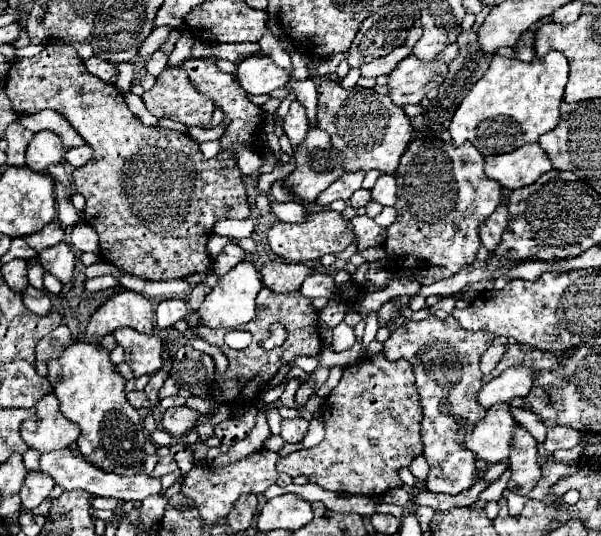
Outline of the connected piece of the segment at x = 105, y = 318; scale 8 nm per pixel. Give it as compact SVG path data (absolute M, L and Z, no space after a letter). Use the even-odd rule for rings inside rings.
M120 290L112 294L92 316L86 326L86 340L100 340L114 330L128 326L142 334L154 332L154 306L152 302L136 292Z

